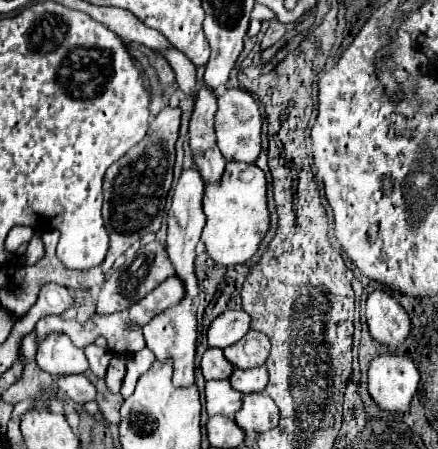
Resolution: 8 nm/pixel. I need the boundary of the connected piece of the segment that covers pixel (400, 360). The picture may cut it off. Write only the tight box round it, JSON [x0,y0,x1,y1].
[368,353,420,411]

